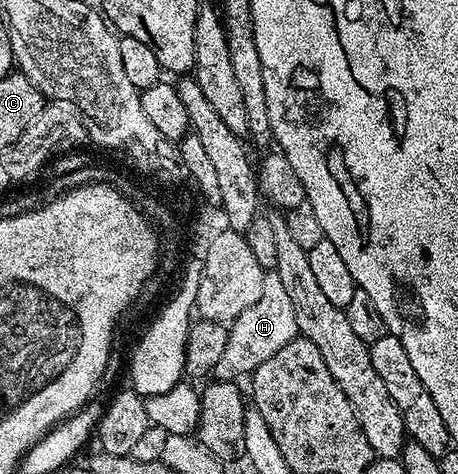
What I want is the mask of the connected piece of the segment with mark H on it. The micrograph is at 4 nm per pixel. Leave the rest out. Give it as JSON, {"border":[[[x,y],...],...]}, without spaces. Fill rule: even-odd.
{"border":[[[267,272],[264,276],[264,289],[256,304],[244,308],[240,316],[236,316],[228,326],[228,344],[224,348],[224,356],[216,360],[212,371],[213,377],[218,380],[238,380],[241,374],[253,375],[264,360],[280,352],[284,344],[288,344],[293,338],[299,337],[296,324],[296,308],[292,308],[292,299],[288,291],[284,289],[284,283],[280,276],[273,272]]]}

